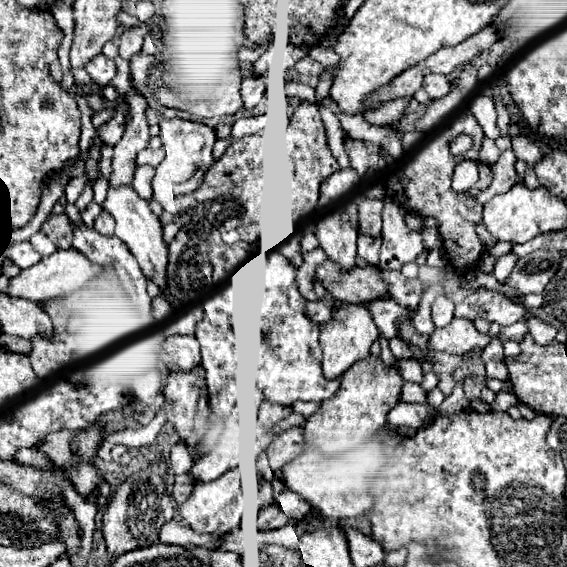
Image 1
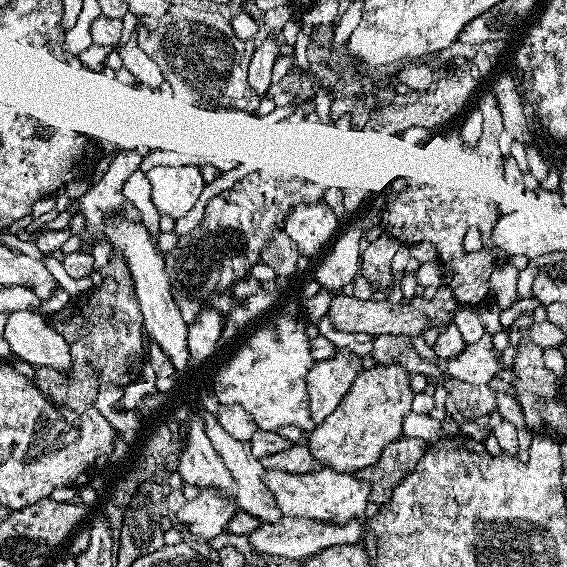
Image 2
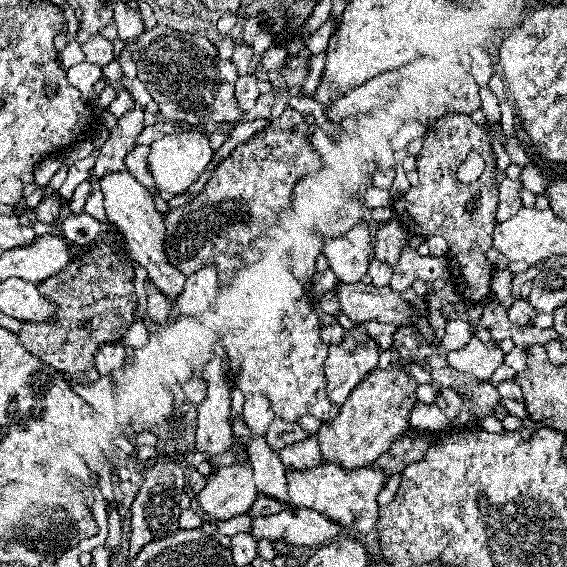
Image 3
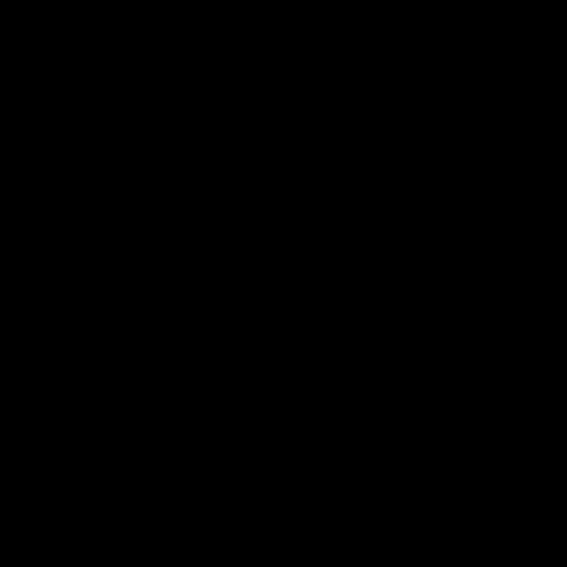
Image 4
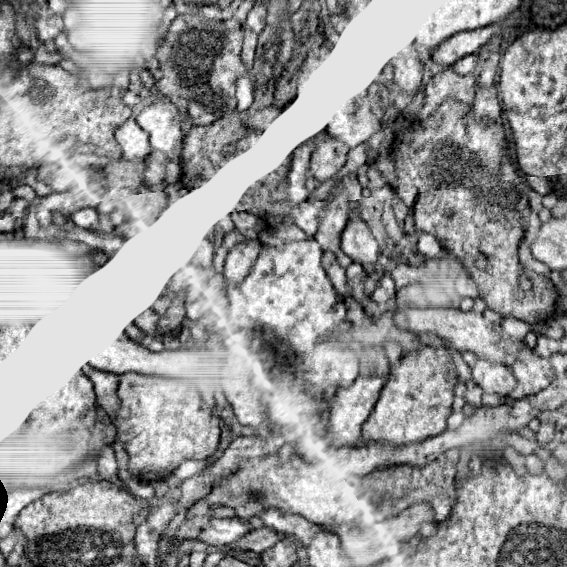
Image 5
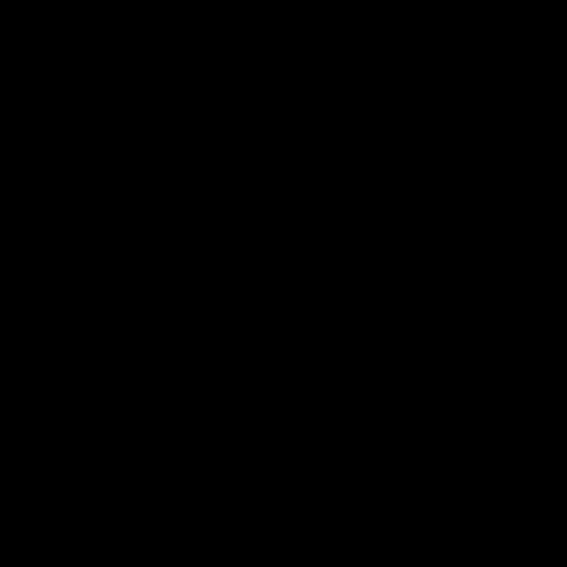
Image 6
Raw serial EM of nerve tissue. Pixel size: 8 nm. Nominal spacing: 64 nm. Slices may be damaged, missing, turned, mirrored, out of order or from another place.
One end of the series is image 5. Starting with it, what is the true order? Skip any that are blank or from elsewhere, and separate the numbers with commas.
5, 2, 3, 1

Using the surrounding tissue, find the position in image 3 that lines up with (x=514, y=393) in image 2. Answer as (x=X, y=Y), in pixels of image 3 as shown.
(x=524, y=387)

